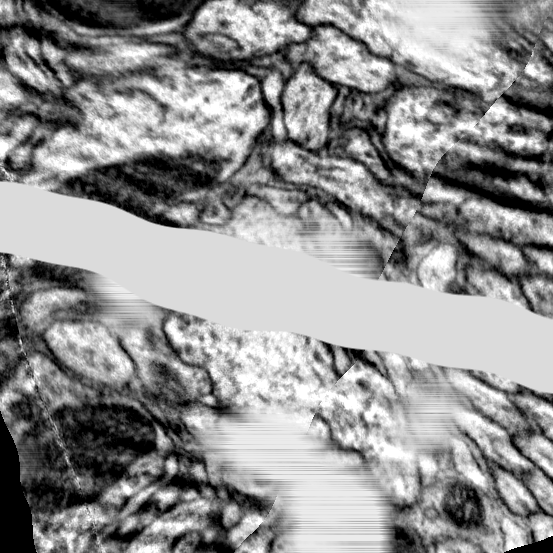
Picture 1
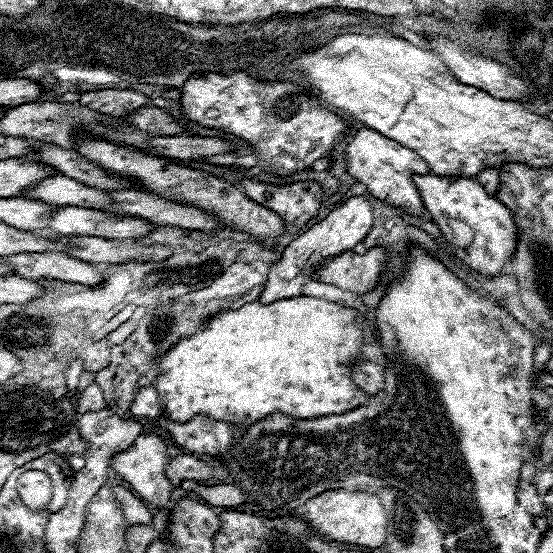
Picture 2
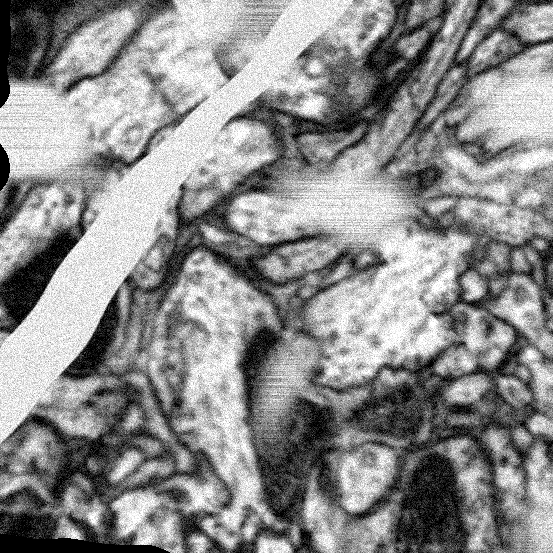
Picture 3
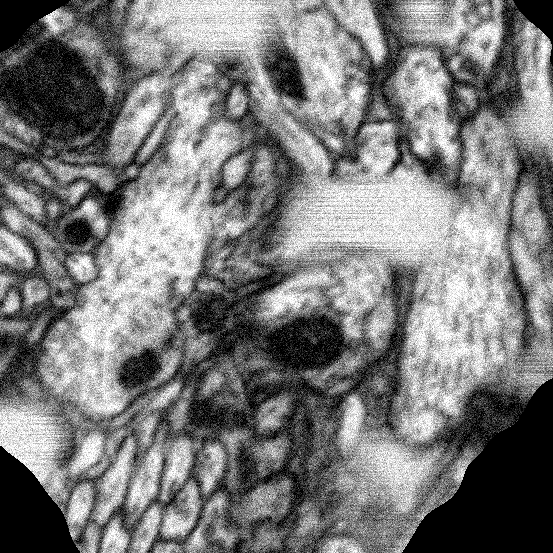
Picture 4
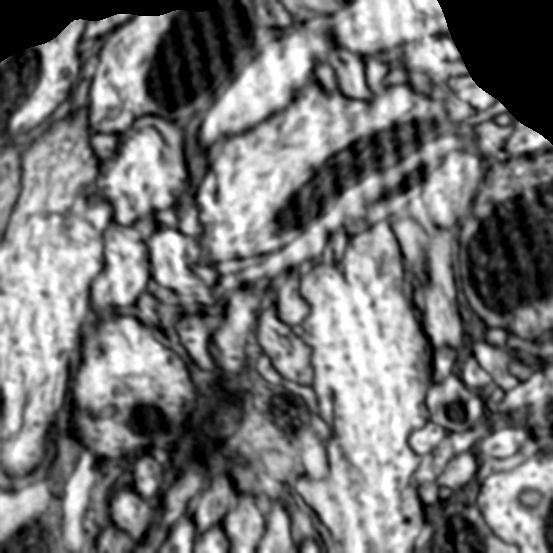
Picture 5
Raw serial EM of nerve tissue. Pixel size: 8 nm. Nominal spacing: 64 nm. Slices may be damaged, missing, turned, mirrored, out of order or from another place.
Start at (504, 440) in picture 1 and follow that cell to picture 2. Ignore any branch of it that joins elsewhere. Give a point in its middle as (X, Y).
(62, 268)

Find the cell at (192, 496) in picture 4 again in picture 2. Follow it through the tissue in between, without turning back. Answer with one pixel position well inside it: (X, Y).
(57, 191)

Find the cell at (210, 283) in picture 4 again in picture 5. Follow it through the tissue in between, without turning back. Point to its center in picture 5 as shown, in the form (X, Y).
(306, 392)

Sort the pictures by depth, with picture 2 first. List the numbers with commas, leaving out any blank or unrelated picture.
2, 3, 1, 5, 4

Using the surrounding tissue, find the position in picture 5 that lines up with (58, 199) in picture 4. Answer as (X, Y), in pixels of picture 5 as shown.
(485, 382)

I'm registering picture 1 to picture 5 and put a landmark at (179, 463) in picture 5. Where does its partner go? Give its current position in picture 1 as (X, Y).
(503, 211)

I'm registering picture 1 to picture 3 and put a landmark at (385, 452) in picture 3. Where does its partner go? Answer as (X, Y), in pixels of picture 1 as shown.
(128, 380)

